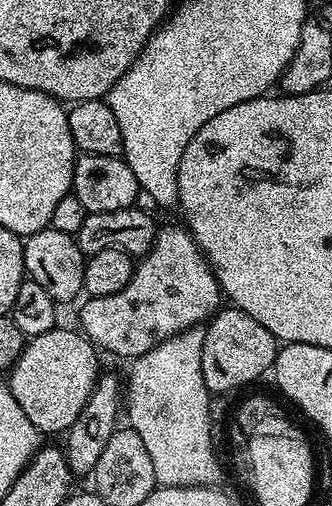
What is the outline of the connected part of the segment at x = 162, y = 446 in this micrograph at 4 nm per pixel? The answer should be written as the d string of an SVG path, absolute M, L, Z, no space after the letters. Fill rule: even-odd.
M198 325L196 327L188 327L186 331L181 331L175 337L171 337L167 341L160 343L155 349L151 349L145 355L132 360L131 367L133 372L129 375L129 383L127 379L127 415L129 411L128 426L135 432L139 433L139 437L143 440L143 446L146 447L147 453L151 457L151 465L155 465L155 477L158 484L163 487L217 487L221 479L221 463L217 460L218 452L211 443L211 427L208 417L208 403L211 396L207 385L203 381L203 341L205 340L205 327Z

